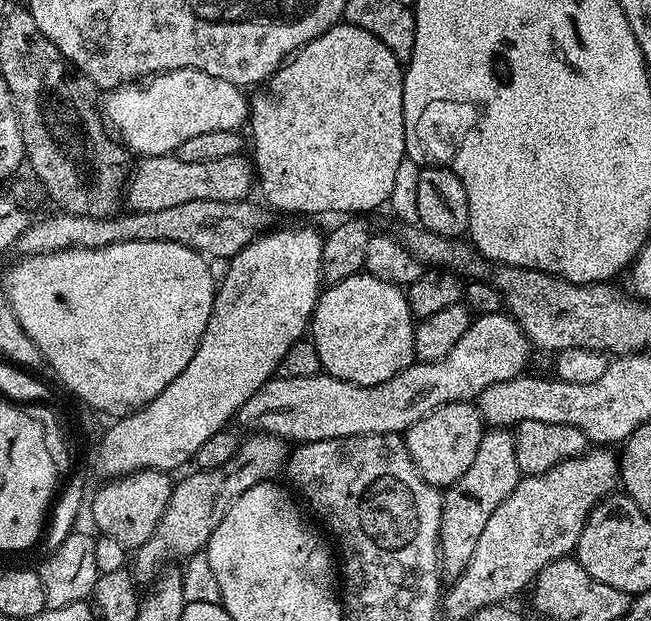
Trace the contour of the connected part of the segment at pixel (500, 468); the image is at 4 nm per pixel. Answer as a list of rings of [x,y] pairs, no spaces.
[[[502,428],[485,431],[478,446],[478,454],[474,454],[474,462],[470,462],[466,474],[462,474],[462,478],[458,478],[458,482],[454,482],[443,493],[440,566],[445,581],[457,580],[466,570],[466,562],[470,562],[473,556],[474,546],[478,546],[478,538],[486,527],[490,514],[494,514],[494,510],[498,510],[498,506],[506,502],[506,498],[521,479],[515,435]]]

